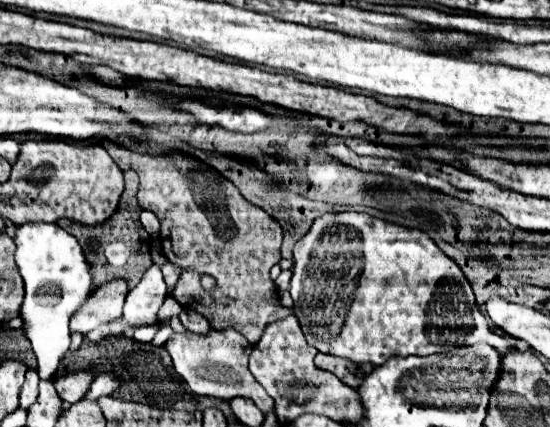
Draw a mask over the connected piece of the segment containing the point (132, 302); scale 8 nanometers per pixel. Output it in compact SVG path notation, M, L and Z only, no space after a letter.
M151 267L151 275L145 275L135 289L129 291L123 319L119 319L115 326L97 328L86 335L86 341L97 342L108 336L131 335L131 331L139 325L153 325L157 323L157 311L167 297L167 285L163 281L161 269Z

